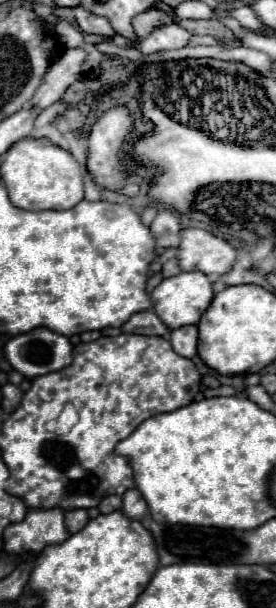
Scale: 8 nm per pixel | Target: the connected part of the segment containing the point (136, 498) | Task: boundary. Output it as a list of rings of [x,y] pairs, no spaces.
[[[137,488],[127,490],[127,494],[123,494],[123,514],[127,514],[127,518],[141,520],[145,512],[147,512],[147,504],[139,494],[139,490]]]

